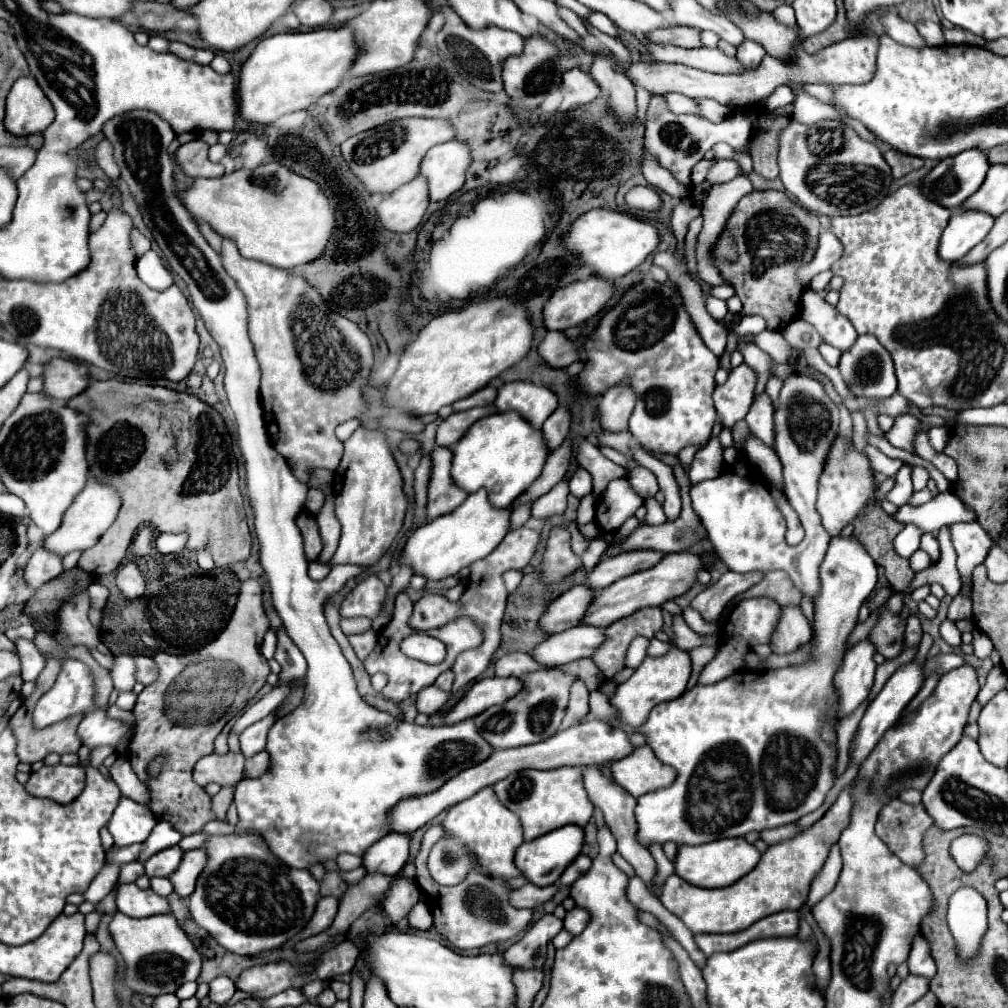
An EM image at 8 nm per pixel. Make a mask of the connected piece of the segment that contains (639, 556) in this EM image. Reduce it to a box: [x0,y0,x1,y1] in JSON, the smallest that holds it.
[587,549,665,589]

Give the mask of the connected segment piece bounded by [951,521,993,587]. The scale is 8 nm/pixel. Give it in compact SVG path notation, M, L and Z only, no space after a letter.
M959 523L951 525L951 539L957 551L957 569L961 575L961 585L971 583L971 573L977 565L981 565L993 547L993 539L975 523Z

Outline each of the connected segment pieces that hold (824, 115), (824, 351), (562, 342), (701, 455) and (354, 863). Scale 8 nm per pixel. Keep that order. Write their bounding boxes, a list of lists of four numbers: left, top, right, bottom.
[[787,83,839,125],[819,343,841,365],[539,331,579,367],[689,437,723,479],[337,855,361,871]]

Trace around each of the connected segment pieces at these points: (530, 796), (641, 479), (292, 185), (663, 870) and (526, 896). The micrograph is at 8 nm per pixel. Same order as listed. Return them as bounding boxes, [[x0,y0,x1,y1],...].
[[493,767,593,841],[627,467,659,499],[183,161,337,269],[651,847,675,887],[509,883,557,909]]

